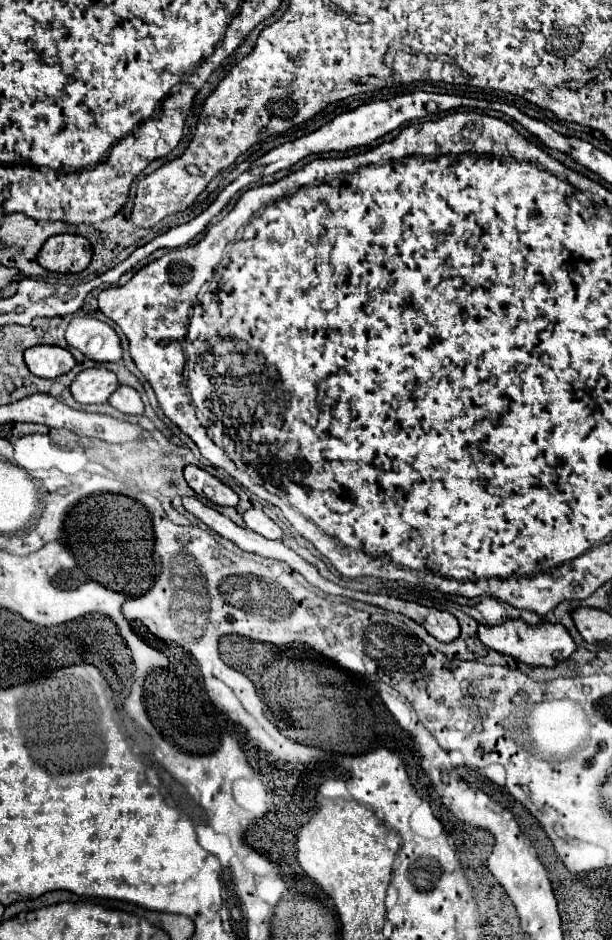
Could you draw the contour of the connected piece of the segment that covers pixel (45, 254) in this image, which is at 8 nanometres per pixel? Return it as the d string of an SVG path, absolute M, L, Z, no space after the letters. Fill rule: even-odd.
M54 235L38 253L38 263L48 271L80 273L90 265L92 245L82 235Z

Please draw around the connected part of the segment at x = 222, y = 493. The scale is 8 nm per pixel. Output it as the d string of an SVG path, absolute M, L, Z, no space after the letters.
M186 465L184 477L198 497L204 497L216 505L232 505L232 507L238 505L238 495L228 485L224 485L220 479L206 473L204 469L196 465Z

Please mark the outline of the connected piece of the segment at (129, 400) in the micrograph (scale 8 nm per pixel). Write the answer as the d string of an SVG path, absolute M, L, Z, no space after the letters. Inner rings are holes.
M120 385L110 395L108 403L112 407L116 407L118 411L128 413L128 415L142 415L142 411L144 411L144 405L142 405L142 399L140 399L138 391L134 387L126 387L126 385Z

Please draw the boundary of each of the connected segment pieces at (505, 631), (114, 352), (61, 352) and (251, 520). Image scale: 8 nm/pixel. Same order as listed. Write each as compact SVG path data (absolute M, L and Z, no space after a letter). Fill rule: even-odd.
M508 619L506 623L494 625L494 627L480 625L478 627L478 637L486 647L490 647L494 651L500 651L504 655L512 655L514 659L520 659L522 663L528 663L528 665L534 665L534 667L538 667L538 665L554 667L556 663L568 659L576 651L576 645L574 645L572 637L568 635L566 627L564 625L554 625L554 623L528 625L522 619Z
M74 317L66 329L66 341L92 361L120 361L122 347L118 333L108 325L92 317Z
M36 345L24 353L24 359L34 375L46 379L56 379L76 365L68 349L60 349L54 345Z
M262 509L244 511L244 523L246 523L248 529L260 533L266 539L280 539L284 535L282 529Z

